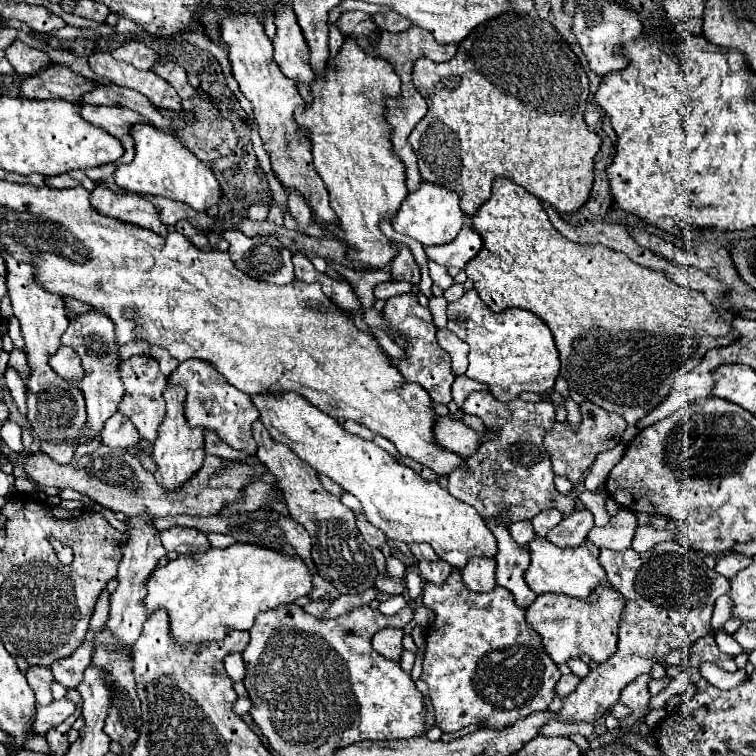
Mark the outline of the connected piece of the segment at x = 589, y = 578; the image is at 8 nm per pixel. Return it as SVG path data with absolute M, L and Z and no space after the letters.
M538 536L532 540L532 546L528 546L528 550L530 566L524 572L524 580L536 594L554 592L574 598L588 598L600 582L608 582L604 568L598 564L598 550L594 546L588 546L588 542L584 542L580 548L564 550L560 546L552 546L552 542Z

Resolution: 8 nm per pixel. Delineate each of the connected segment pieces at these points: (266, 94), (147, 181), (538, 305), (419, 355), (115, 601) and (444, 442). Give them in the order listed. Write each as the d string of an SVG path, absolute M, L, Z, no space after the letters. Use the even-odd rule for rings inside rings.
M230 10L228 16L222 18L220 22L220 32L222 32L224 44L228 46L232 76L240 84L240 92L254 106L254 116L260 126L260 136L272 160L272 170L280 176L286 188L294 186L306 196L306 202L310 208L314 208L314 218L318 222L336 222L338 218L334 210L330 208L328 190L312 166L312 146L294 122L294 108L302 106L304 100L296 88L296 82L292 84L290 78L284 76L282 70L276 66L274 56L272 56L274 52L272 40L266 36L260 16L254 12L232 12Z
M152 124L132 126L130 136L134 138L136 156L130 164L120 166L114 172L114 180L122 190L180 200L190 204L198 212L204 212L212 204L218 204L222 192L210 166L198 160L186 146L180 146L180 142L176 142L176 136L154 128Z
M496 178L494 180L494 188L492 188L492 198L488 202L484 202L476 214L472 216L472 228L482 234L482 250L468 262L468 266L464 268L466 270L466 276L474 282L474 288L478 290L480 298L494 310L494 312L500 312L500 310L506 310L506 308L524 308L524 310L530 310L534 312L536 316L544 318L544 322L548 322L552 334L554 334L554 342L558 346L558 352L560 352L560 362L562 362L562 370L560 370L560 376L568 382L570 390L586 396L590 402L594 402L596 406L608 410L608 412L614 412L618 416L622 416L630 426L634 426L640 418L644 418L650 410L654 410L670 392L672 384L676 382L678 374L680 374L680 368L682 368L682 356L698 356L702 358L706 354L706 350L710 348L718 348L718 346L726 346L730 342L736 340L736 332L732 330L730 322L724 320L718 310L704 298L704 294L696 292L696 290L688 290L676 282L670 282L668 278L664 278L662 272L656 272L656 270L650 270L650 268L644 268L640 264L634 264L632 260L628 260L626 254L620 254L620 252L614 252L614 250L608 250L606 246L584 246L584 244L576 244L568 238L564 238L548 220L540 200L536 200L536 196L532 196L530 192L526 192L522 186L514 184L512 180L508 178Z
M408 292L408 294L388 298L382 314L384 314L384 322L388 322L388 326L392 326L392 330L400 330L400 334L404 334L404 338L408 338L408 350L404 350L406 358L390 358L392 366L398 366L398 370L406 382L420 384L434 402L448 404L452 400L450 388L454 382L454 374L450 368L448 352L444 352L438 346L436 326L432 322L430 310L418 302L414 292Z
M132 516L126 520L130 526L128 530L128 544L124 546L124 560L118 566L118 588L110 594L110 618L106 628L110 630L112 638L116 638L116 650L124 650L124 646L132 646L140 632L142 624L146 622L144 614L144 584L148 582L152 570L158 566L158 560L166 556L166 550L158 538L158 532L150 526L152 518L148 516Z
M440 418L434 424L436 444L444 450L452 450L460 458L472 456L484 440L490 440L490 436L492 434L486 432L486 438L482 438L474 430L464 426L460 420L452 420L452 418Z

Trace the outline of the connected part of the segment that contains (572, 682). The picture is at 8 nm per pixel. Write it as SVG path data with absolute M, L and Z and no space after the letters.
M572 672L566 674L566 676L562 676L560 682L558 682L558 688L556 688L556 694L558 696L568 696L572 690L576 690L578 682L580 682L580 676L576 676Z

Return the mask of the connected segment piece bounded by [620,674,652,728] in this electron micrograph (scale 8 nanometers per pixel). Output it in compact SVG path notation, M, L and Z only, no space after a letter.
M642 674L640 678L632 680L620 694L620 700L632 708L632 714L628 718L622 720L620 728L626 728L628 724L636 722L636 720L642 720L644 714L646 714L646 708L648 708L648 700L650 700L650 692L648 692L648 682L652 680L650 674Z

